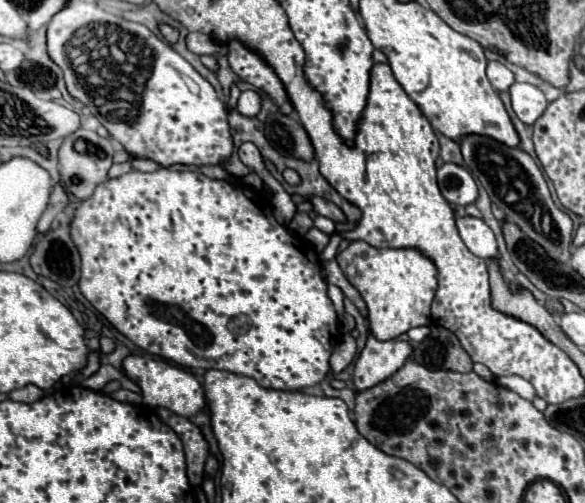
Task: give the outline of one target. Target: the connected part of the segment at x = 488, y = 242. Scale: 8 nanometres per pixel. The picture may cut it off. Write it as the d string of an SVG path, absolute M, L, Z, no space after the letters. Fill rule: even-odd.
M464 217L464 219L458 219L456 225L458 225L458 233L460 233L462 241L476 257L480 257L484 261L498 257L496 237L494 237L492 229L482 219Z

